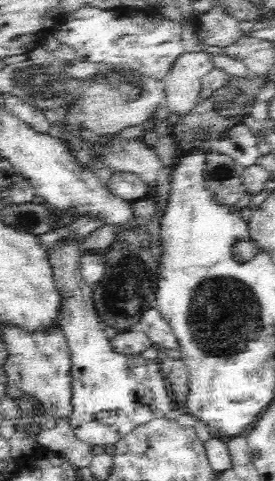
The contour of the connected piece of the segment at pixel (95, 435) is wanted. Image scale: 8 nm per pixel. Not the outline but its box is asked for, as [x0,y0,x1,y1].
[48,237,176,445]

